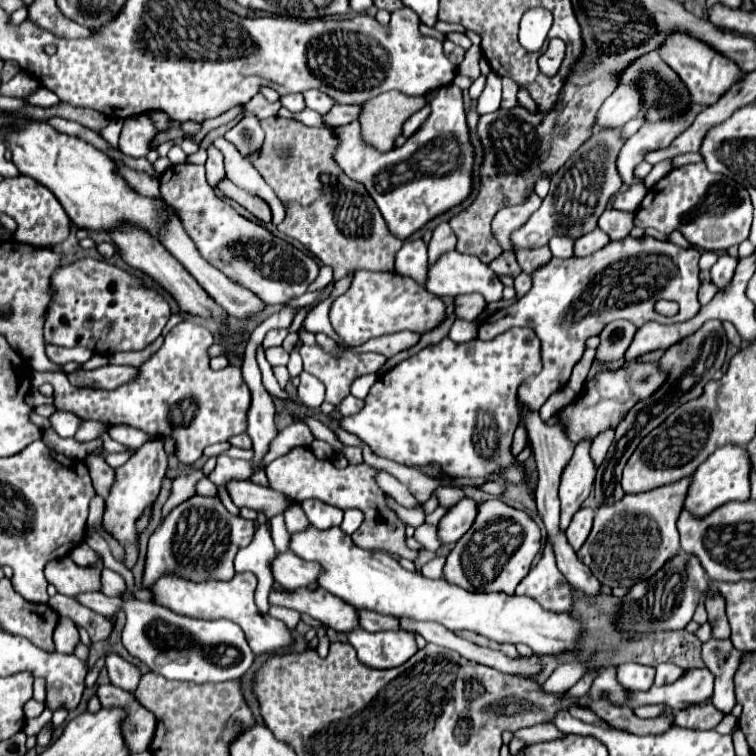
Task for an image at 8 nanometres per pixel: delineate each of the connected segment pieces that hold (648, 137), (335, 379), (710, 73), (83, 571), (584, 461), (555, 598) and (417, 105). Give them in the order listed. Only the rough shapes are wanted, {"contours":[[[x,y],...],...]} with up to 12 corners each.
{"contours":[[[696,115],[642,125],[618,153],[626,187],[644,155],[668,147]],[[318,345],[300,349],[304,371],[326,387],[334,407],[350,395],[354,379],[378,373],[380,353],[340,359]],[[686,31],[658,53],[702,107],[746,75]],[[70,557],[50,561],[46,577],[58,593],[102,591],[102,557],[90,567]],[[582,439],[560,477],[560,525],[592,491],[592,441]],[[550,545],[516,587],[548,611],[570,611],[570,583]],[[388,91],[366,101],[364,143],[390,151],[424,97]]]}

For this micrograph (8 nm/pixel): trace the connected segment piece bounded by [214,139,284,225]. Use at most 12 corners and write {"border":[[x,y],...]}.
{"border":[[216,139],[224,155],[226,177],[260,197],[272,211],[272,223],[284,217],[284,205],[226,139]]}

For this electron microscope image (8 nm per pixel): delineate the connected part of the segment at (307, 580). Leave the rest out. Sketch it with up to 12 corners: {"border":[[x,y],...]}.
{"border":[[294,553],[272,561],[274,581],[286,589],[318,585],[322,565]]}

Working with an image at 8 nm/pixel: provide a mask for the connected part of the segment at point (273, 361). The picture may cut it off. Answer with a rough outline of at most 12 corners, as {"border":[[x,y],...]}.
{"border":[[282,347],[266,349],[270,365],[286,365],[288,353]]}

